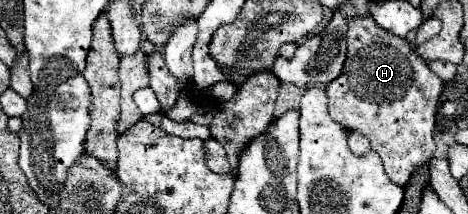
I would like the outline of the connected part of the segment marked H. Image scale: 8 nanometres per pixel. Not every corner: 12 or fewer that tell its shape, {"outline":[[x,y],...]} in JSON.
{"outline":[[349,21],[329,115],[405,187],[435,155],[443,81],[407,39]]}

